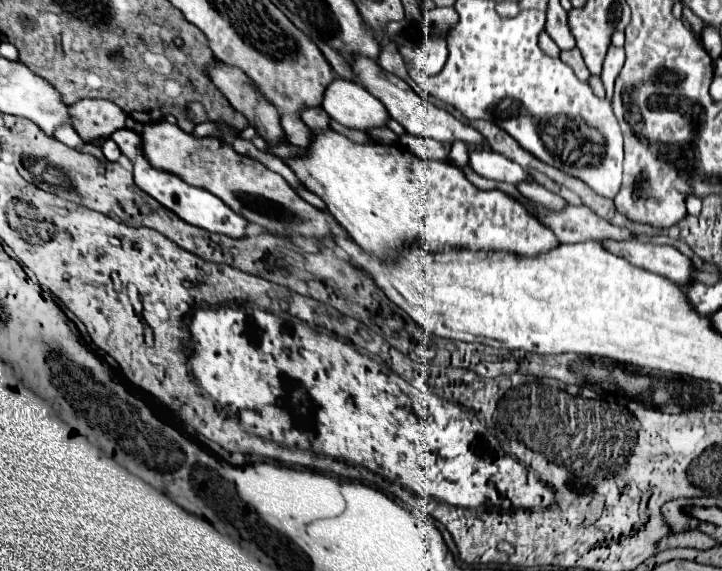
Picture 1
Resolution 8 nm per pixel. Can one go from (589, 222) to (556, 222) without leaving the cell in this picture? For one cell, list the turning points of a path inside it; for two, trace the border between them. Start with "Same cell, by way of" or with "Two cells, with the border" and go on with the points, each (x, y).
Same cell, by way of (582, 224), (557, 221)

